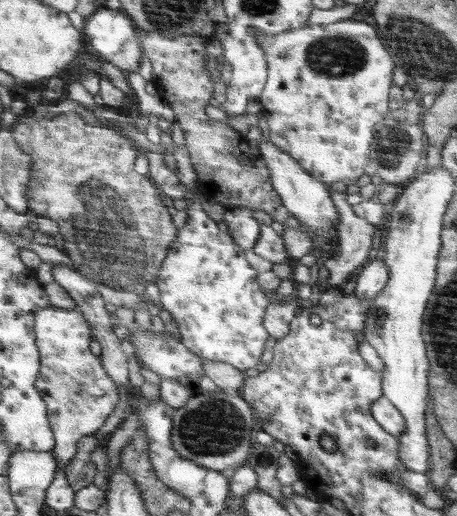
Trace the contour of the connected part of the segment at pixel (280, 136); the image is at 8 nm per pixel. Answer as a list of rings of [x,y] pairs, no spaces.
[[[340,20],[333,24],[305,25],[303,28],[289,30],[282,34],[259,34],[257,40],[260,42],[261,51],[265,52],[268,61],[268,80],[263,92],[257,99],[262,104],[263,115],[269,125],[269,140],[286,152],[293,160],[297,161],[313,178],[323,182],[325,185],[332,185],[336,182],[343,182],[345,185],[357,184],[358,178],[365,174],[365,166],[371,164],[369,151],[373,140],[374,126],[390,116],[390,109],[387,108],[387,92],[391,88],[391,72],[395,68],[393,60],[389,58],[385,46],[379,42],[377,32],[367,22],[355,22],[355,20]]]

